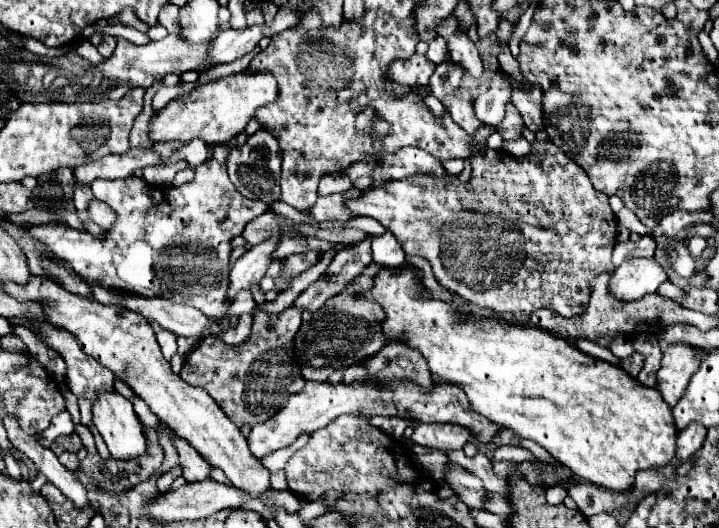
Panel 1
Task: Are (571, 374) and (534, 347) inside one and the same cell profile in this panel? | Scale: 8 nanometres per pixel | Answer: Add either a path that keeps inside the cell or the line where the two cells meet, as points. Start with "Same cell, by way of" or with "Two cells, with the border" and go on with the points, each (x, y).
Same cell, by way of (551, 355)

